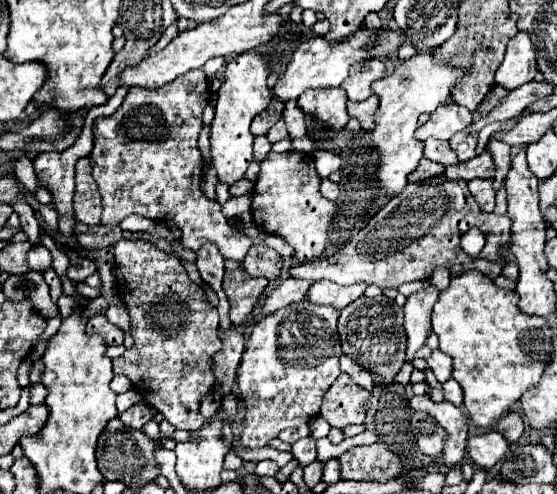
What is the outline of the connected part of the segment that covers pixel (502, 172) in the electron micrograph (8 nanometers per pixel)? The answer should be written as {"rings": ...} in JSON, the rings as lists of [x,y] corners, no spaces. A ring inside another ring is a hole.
{"rings":[[[490,142],[488,150],[492,152],[494,164],[496,164],[496,176],[494,176],[494,190],[502,186],[502,180],[506,178],[510,170],[510,146],[504,142]]]}

